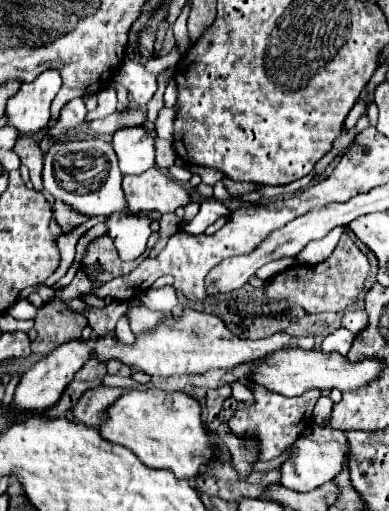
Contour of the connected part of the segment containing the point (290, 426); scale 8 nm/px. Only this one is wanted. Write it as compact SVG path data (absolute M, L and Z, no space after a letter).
M249 383L253 395L255 395L255 405L247 407L247 405L239 405L239 409L235 411L235 415L231 417L229 421L229 427L241 435L241 439L245 439L243 433L249 433L249 431L257 431L257 441L259 441L259 447L261 447L261 459L267 461L267 459L275 459L283 453L285 447L293 445L295 439L299 439L311 425L311 413L313 413L313 407L319 399L319 391L317 389L309 389L305 391L301 397L283 397L279 393L271 393L267 391L265 387L259 387L259 385L253 385Z

